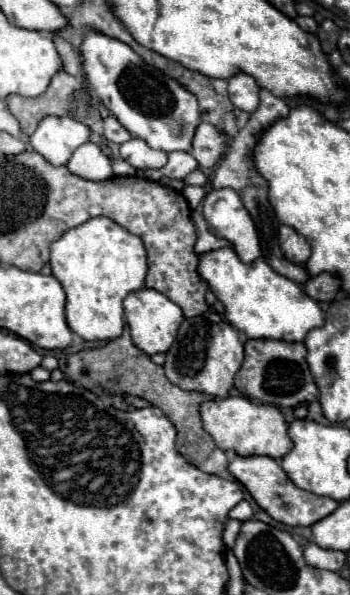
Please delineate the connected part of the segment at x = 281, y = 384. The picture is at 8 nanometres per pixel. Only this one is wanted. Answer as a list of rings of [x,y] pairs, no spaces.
[[[247,340],[245,362],[235,376],[235,388],[251,400],[273,404],[279,408],[295,408],[317,398],[319,390],[307,366],[307,350],[303,342],[281,340]]]

